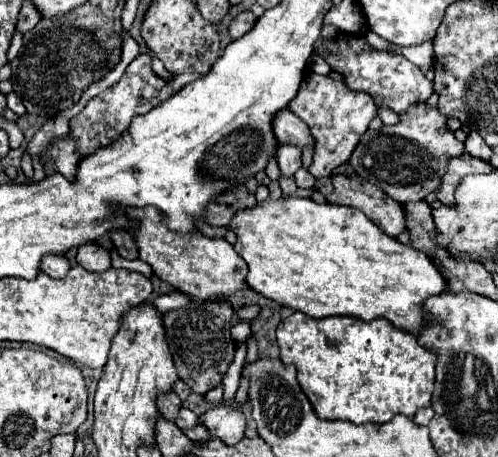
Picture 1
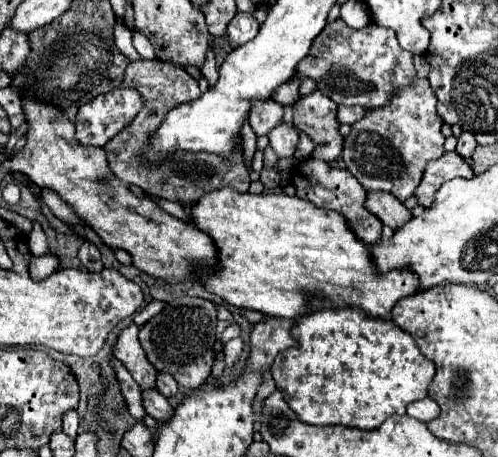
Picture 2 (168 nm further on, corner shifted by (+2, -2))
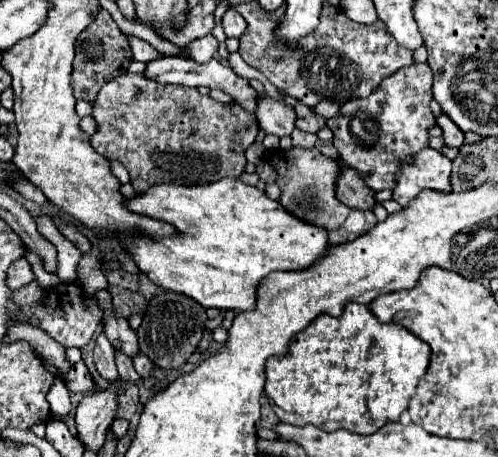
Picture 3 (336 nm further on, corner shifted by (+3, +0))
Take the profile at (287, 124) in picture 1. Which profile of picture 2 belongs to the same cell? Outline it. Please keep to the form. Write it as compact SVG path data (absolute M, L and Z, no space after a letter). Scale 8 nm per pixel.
M272 99L256 101L256 105L252 105L252 113L248 115L248 121L256 135L266 135L278 123L282 123L282 105L278 105Z

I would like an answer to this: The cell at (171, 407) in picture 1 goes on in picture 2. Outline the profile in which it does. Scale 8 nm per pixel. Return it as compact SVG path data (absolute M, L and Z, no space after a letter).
M128 325L126 329L120 331L118 341L112 347L114 357L124 363L124 367L132 373L134 381L142 389L154 389L156 387L156 369L152 369L152 363L146 359L144 349L140 347L138 341L138 327Z

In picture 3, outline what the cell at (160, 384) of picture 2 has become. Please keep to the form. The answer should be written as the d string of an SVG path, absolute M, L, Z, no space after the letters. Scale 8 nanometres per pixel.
M141 353L139 357L133 359L133 363L135 363L135 369L137 369L137 373L139 373L141 377L153 377L153 373L155 373L155 365L153 365L151 359L147 359L147 355Z

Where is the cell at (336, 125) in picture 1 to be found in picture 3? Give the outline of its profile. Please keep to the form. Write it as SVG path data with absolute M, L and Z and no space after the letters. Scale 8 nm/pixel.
M297 103L297 105L295 105L295 113L297 113L295 127L301 129L301 131L317 133L319 129L325 127L325 117L317 115L315 111L311 111L311 107L307 107L307 105L303 105L303 103Z

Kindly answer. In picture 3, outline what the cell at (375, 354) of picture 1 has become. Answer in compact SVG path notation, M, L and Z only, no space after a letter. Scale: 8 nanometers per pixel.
M347 303L341 317L319 315L303 333L295 335L289 353L267 361L265 393L275 403L275 413L289 425L315 425L323 431L347 429L359 435L371 435L389 421L397 421L409 407L415 387L429 367L429 345L409 329L395 323L381 323L367 305Z

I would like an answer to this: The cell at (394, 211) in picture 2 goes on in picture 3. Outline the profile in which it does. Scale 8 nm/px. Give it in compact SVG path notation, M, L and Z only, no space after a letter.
M339 161L339 163L341 163L341 177L337 181L339 201L353 209L373 211L373 207L377 205L375 193L363 183L363 179L353 169L345 167L343 161Z

